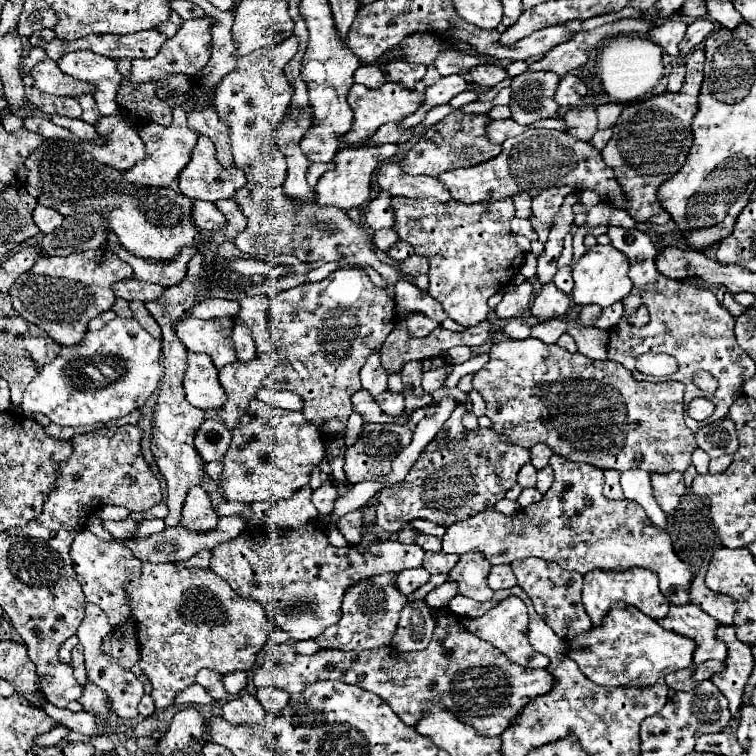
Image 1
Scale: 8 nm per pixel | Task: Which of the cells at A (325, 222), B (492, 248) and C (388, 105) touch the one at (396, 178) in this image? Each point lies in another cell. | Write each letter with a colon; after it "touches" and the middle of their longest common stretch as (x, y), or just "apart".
A: apart
B: touches (423, 198)
C: apart

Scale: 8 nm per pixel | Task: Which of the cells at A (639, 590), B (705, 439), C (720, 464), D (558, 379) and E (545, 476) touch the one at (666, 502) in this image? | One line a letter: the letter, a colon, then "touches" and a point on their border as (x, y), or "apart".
A: apart
B: apart
C: apart
D: touches (667, 472)
E: apart

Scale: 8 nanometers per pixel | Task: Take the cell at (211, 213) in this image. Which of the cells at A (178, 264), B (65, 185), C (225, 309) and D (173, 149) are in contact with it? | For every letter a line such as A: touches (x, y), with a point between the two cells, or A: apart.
A: apart
B: touches (193, 220)
C: apart
D: apart

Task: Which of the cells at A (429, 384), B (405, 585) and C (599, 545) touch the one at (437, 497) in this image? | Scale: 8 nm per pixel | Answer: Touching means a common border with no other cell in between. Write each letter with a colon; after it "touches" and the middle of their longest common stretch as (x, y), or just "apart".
A: apart
B: apart
C: touches (469, 516)

